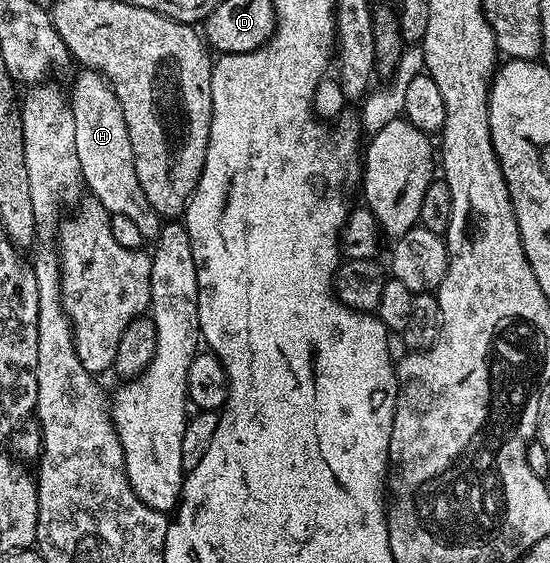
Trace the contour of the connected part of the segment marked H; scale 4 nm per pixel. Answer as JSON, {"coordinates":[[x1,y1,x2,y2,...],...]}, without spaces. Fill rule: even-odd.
{"coordinates":[[88,68,73,82,71,105,75,120,75,152,79,156,79,168,88,193,96,198,110,215,127,216,135,223,145,240,156,239,163,219,147,204,143,188,139,188,139,176,135,176,135,160,131,152,131,140,127,132,127,120,123,120,123,108,109,86,104,74]]}

